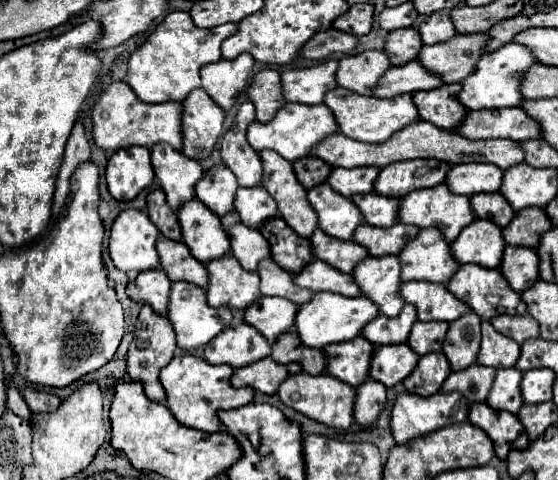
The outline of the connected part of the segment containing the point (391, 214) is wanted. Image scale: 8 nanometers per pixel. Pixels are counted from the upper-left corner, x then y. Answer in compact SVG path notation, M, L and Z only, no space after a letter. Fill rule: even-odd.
M370 192L370 194L358 194L358 198L352 198L352 202L360 208L366 222L372 226L388 228L398 222L400 212L398 198L388 198L378 192Z

